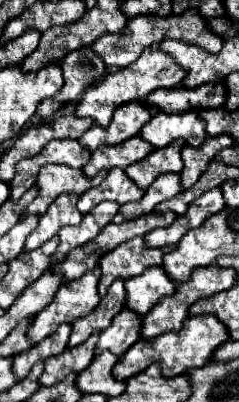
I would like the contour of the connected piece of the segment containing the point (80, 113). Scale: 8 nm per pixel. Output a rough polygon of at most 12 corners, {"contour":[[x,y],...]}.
{"contour":[[159,45],[89,87],[75,115],[107,127],[113,111],[187,71]]}

